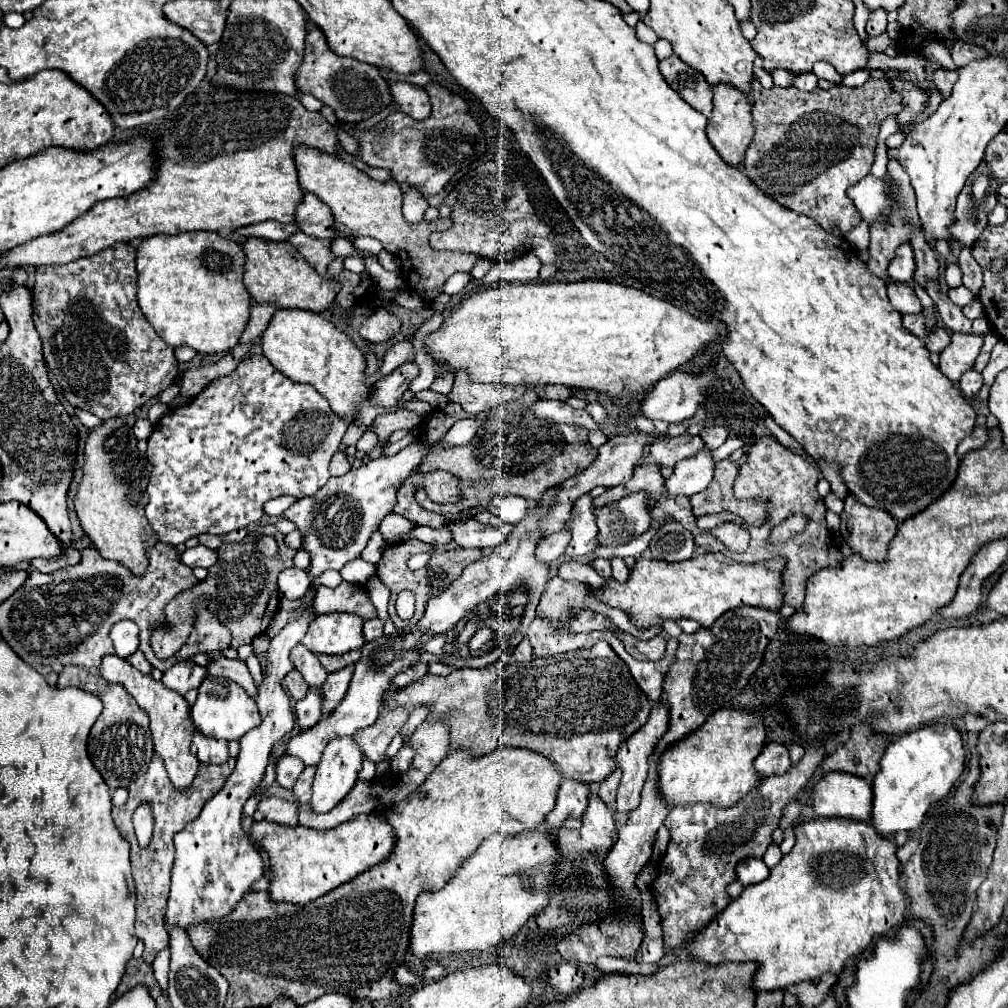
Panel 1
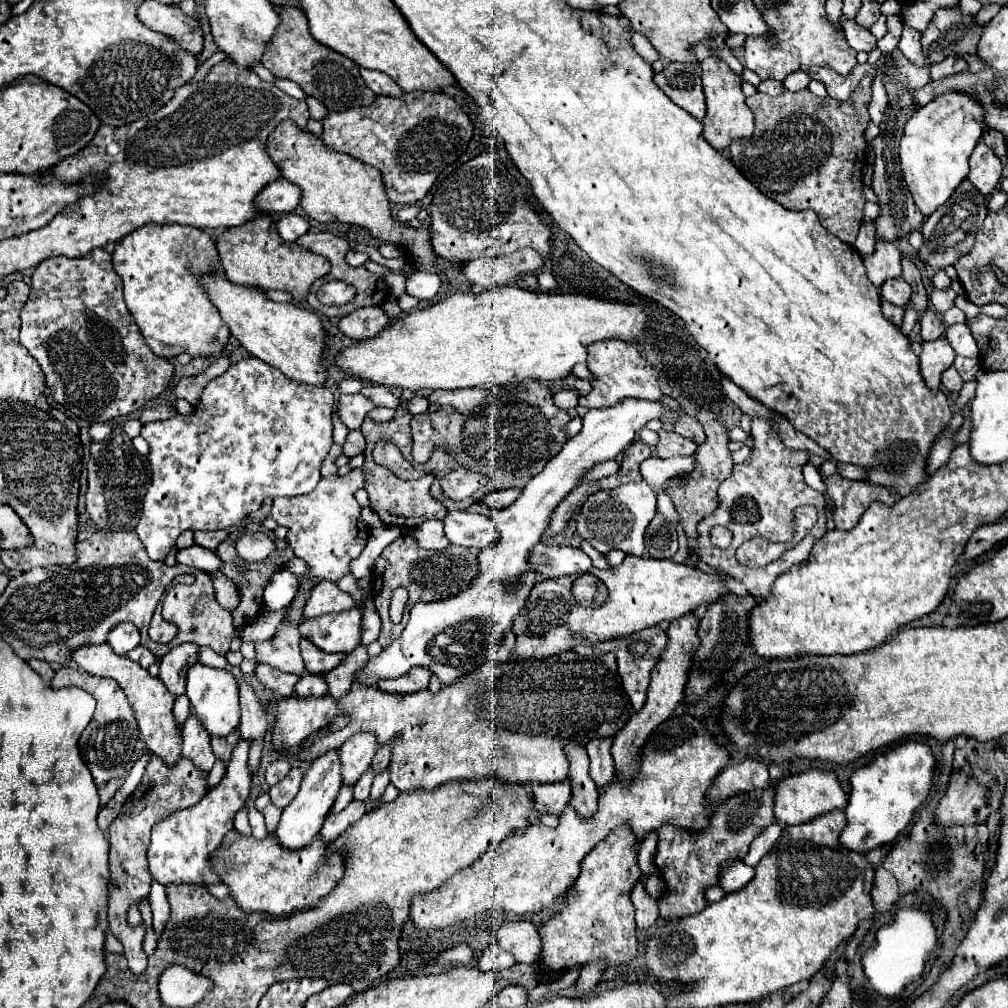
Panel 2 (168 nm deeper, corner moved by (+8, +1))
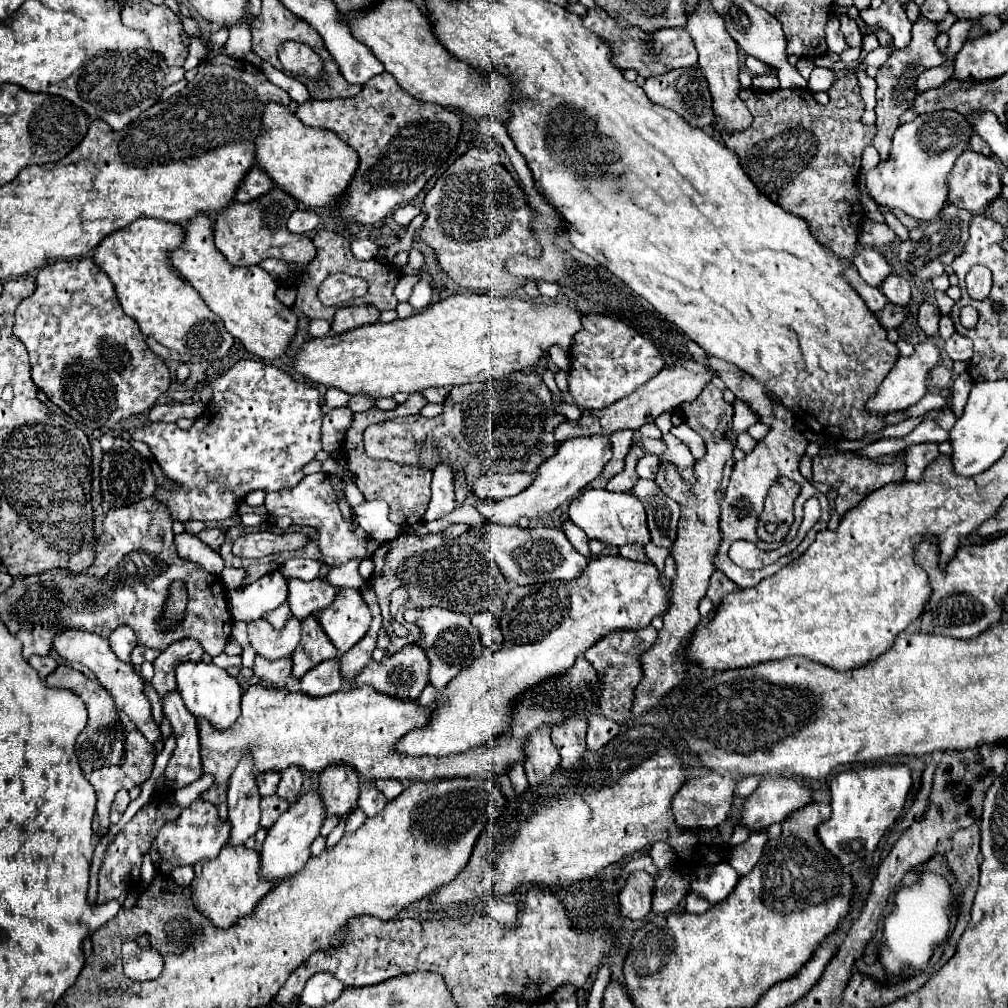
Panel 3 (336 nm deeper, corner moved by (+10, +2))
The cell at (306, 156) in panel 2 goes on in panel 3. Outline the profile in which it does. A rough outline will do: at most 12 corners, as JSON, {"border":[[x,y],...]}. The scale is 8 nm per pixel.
{"border":[[270,104],[258,166],[300,204],[328,208],[360,158],[334,132]]}

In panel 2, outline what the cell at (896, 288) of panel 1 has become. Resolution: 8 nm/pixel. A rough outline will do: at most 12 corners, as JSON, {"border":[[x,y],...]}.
{"border":[[902,277],[888,279],[880,295],[904,307],[912,291]]}

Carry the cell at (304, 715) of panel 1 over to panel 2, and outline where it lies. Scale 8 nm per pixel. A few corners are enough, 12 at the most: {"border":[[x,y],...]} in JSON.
{"border":[[302,675],[296,683],[298,697],[328,693],[322,675]]}

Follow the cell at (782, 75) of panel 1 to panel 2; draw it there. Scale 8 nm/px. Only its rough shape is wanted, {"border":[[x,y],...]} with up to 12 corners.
{"border":[[774,79],[758,85],[758,91],[768,95],[784,93],[784,85]]}

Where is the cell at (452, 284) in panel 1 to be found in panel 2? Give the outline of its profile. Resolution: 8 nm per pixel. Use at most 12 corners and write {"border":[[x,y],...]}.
{"border":[[432,271],[406,277],[406,291],[418,301],[438,293],[440,277]]}

